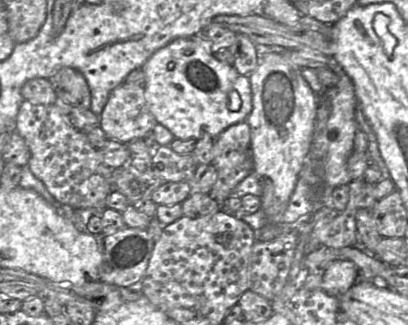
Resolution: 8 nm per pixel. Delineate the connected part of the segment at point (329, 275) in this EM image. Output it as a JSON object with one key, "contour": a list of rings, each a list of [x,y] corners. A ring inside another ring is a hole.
{"contour":[[[335,260],[322,271],[321,289],[339,297],[358,281],[357,266],[350,260]]]}

